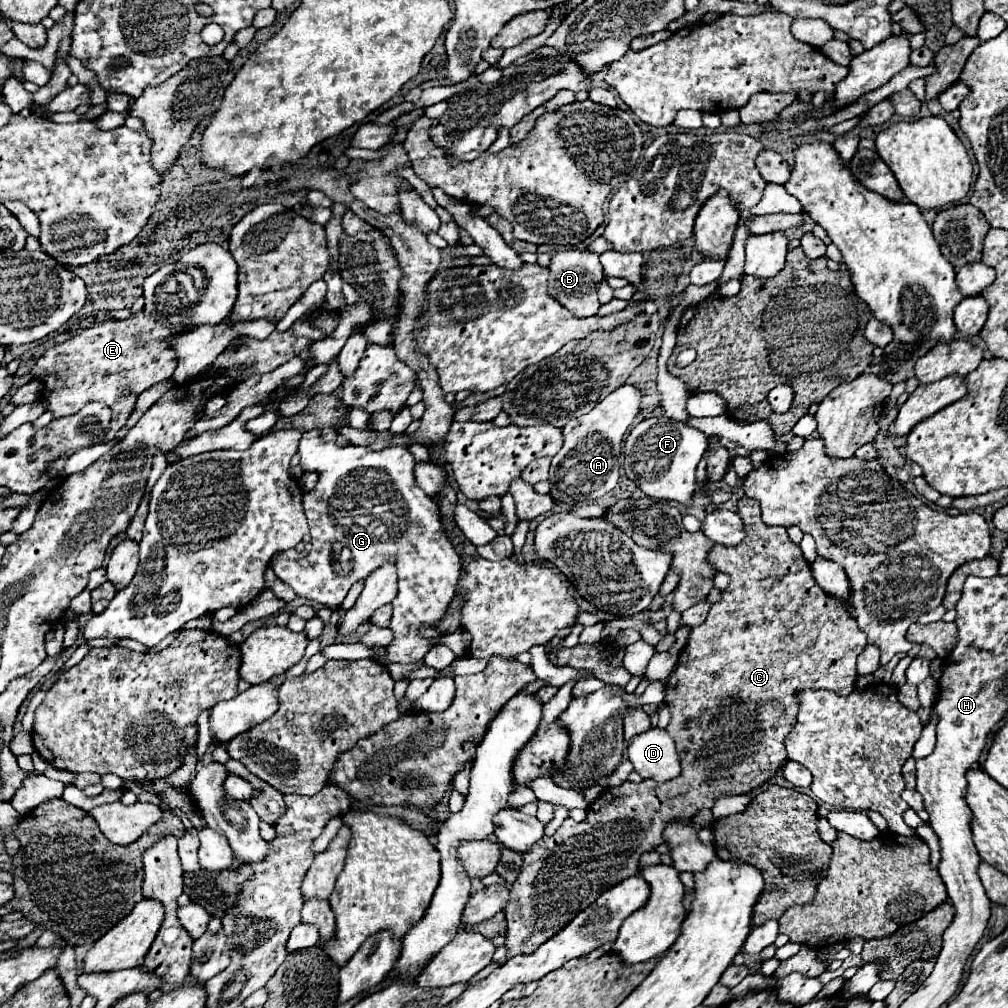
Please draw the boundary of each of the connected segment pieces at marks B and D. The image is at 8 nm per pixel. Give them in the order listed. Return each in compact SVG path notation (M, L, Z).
M583 249L559 251L553 255L549 265L549 295L569 309L575 317L591 317L601 307L597 299L597 285L605 281L603 267L599 265L599 255Z
M649 729L629 741L627 757L643 779L671 781L681 773L679 753L665 729Z

